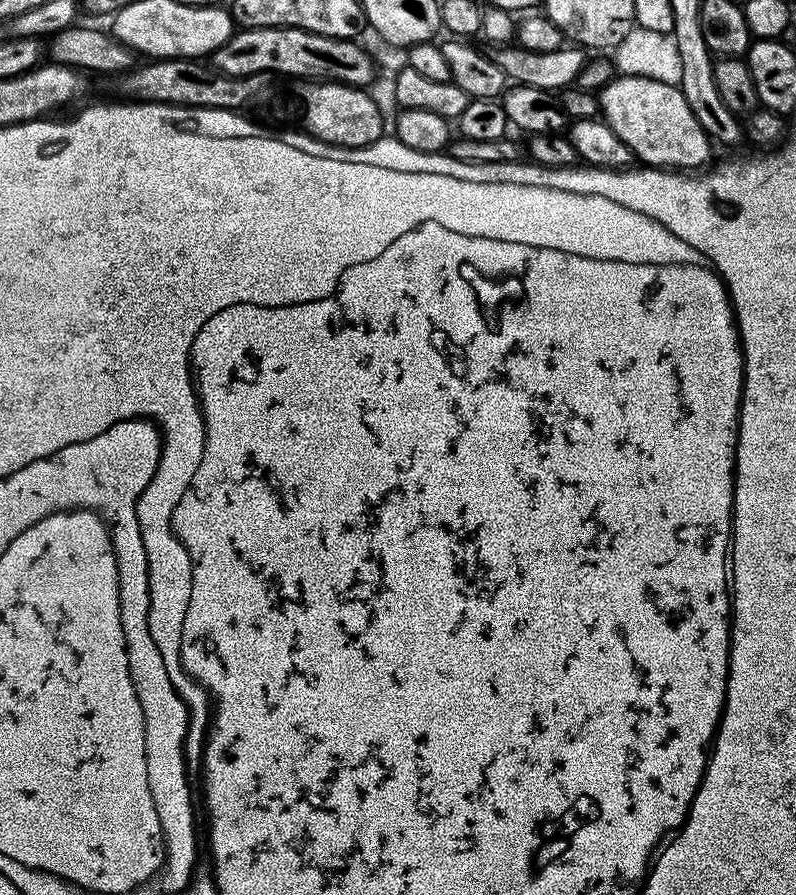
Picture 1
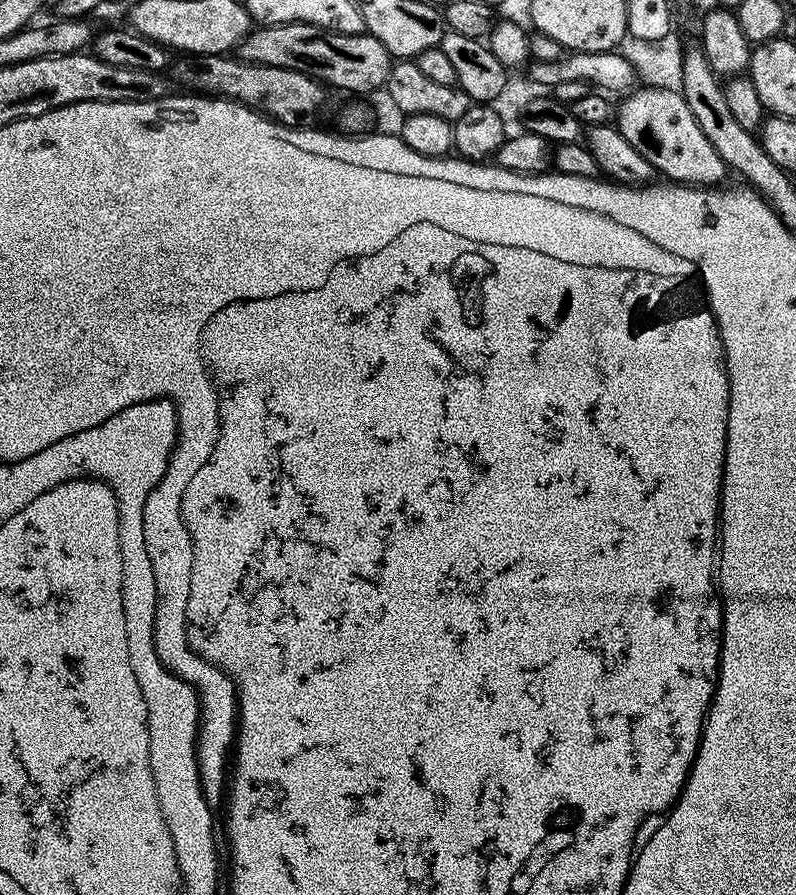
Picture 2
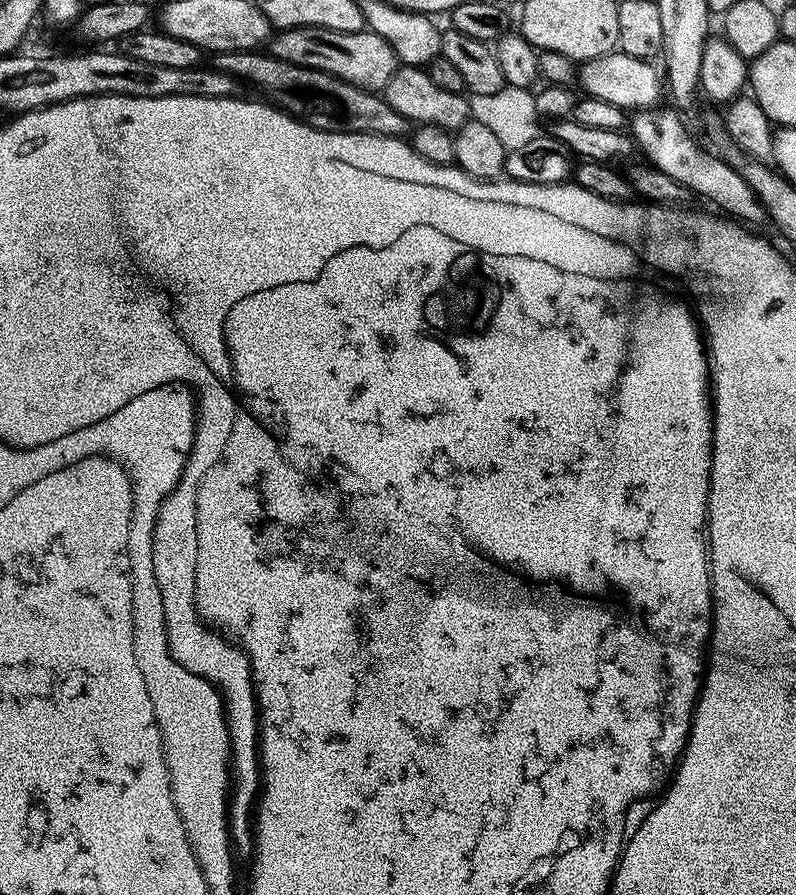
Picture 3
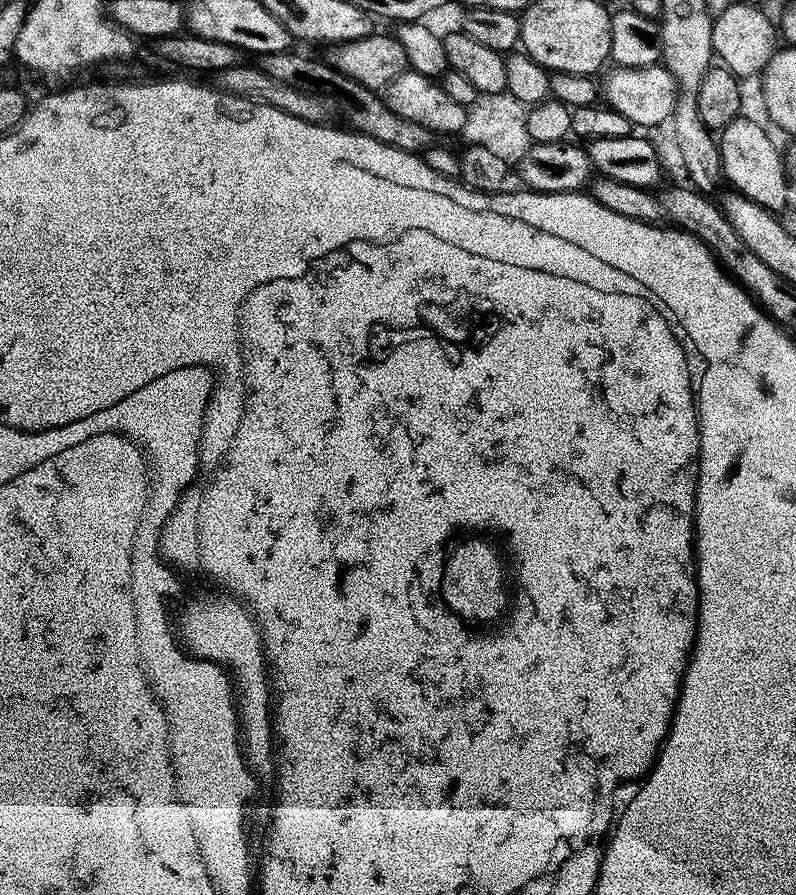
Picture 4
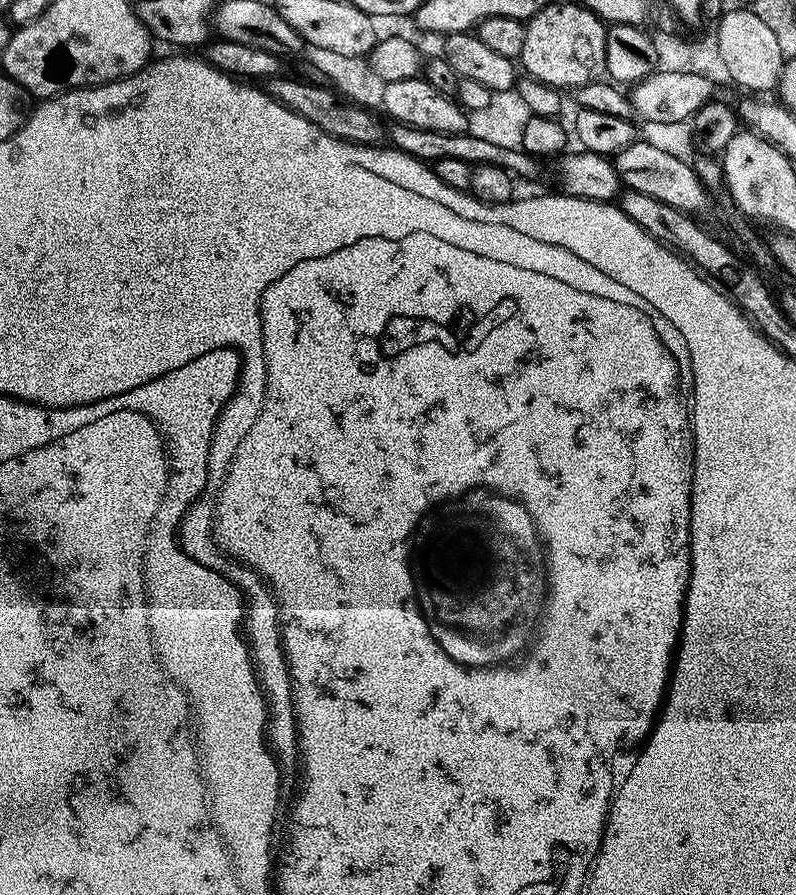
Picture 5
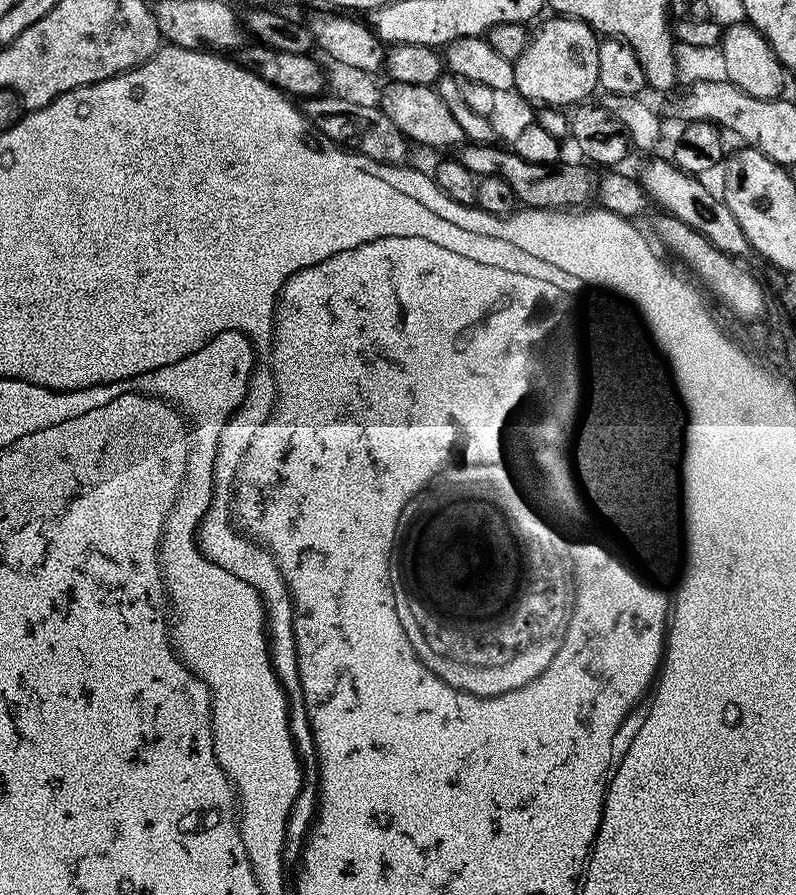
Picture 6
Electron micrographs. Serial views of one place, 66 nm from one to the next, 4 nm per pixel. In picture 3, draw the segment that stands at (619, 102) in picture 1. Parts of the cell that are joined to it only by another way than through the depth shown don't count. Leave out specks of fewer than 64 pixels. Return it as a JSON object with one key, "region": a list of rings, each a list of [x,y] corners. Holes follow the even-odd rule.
{"region":[[[653,106],[647,110],[640,110],[630,120],[630,135],[637,149],[642,153],[643,158],[651,167],[668,174],[692,192],[700,196],[709,196],[712,200],[724,204],[724,208],[731,217],[741,218],[745,216],[748,220],[756,220],[762,216],[762,209],[759,200],[750,190],[747,182],[735,172],[727,159],[711,156],[704,148],[696,145],[694,137],[688,133],[684,120],[675,107],[660,108]],[[680,115],[680,116],[679,116]],[[632,124],[632,128],[631,128]]]}

